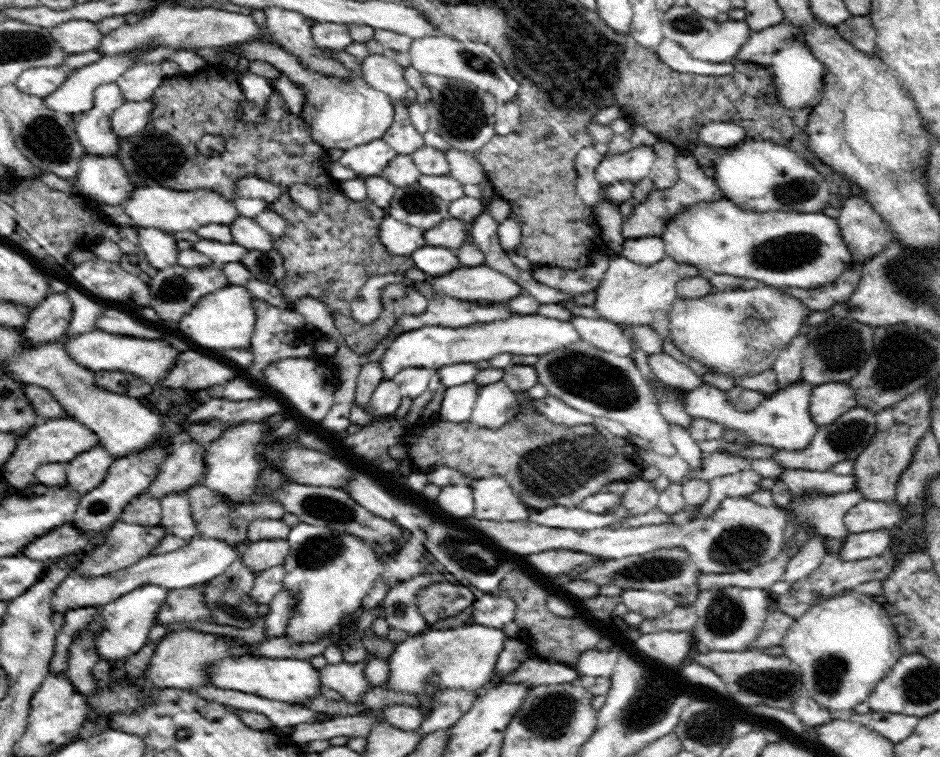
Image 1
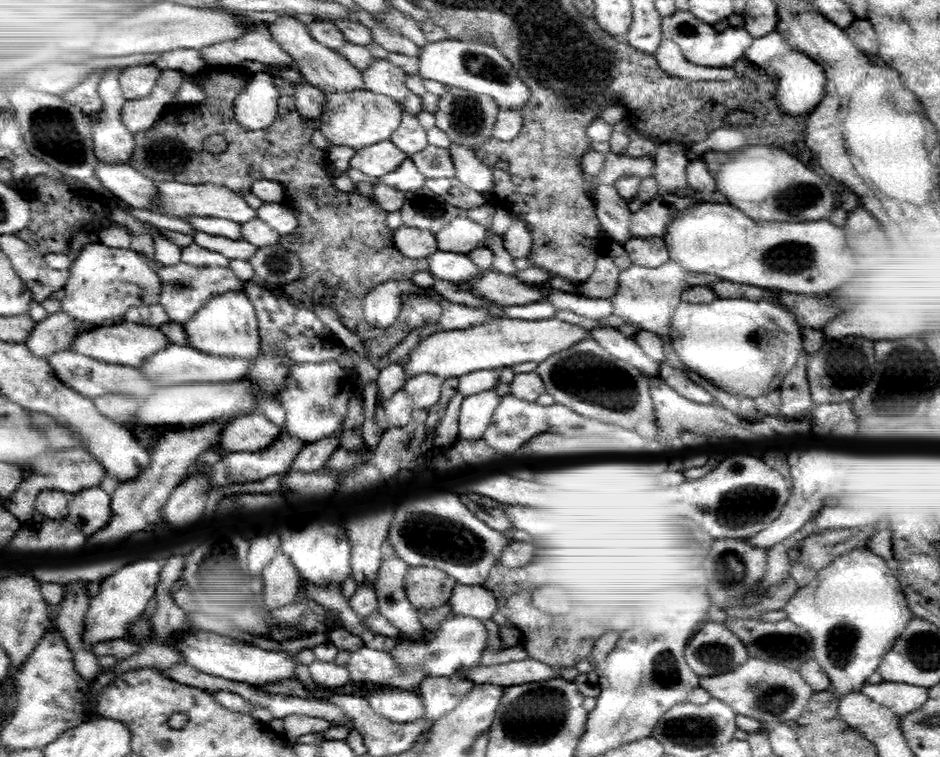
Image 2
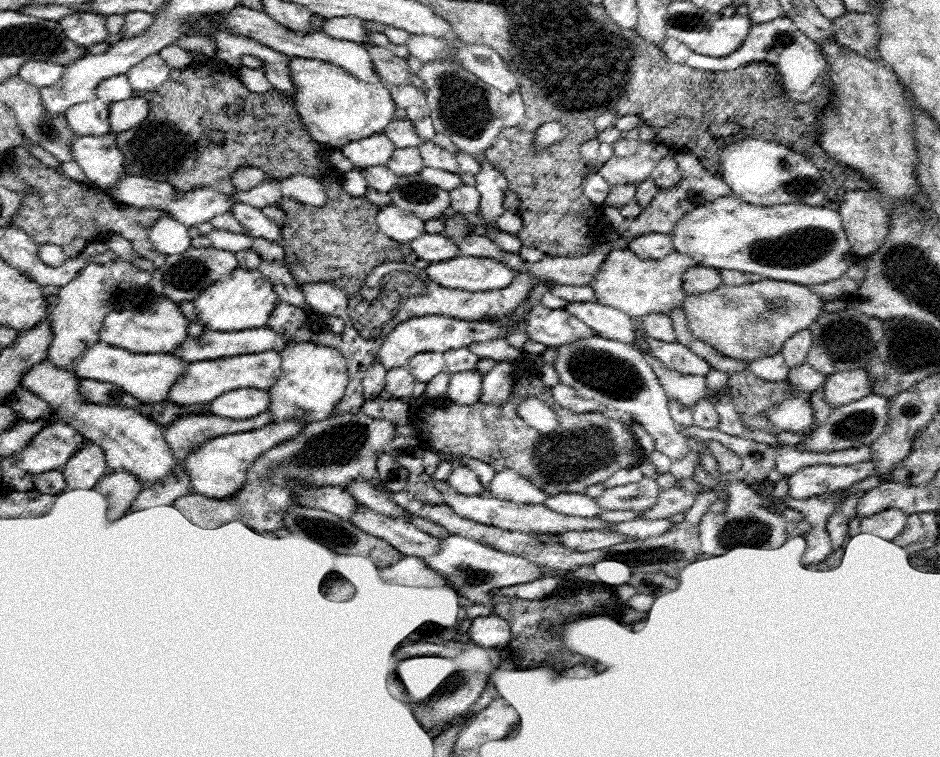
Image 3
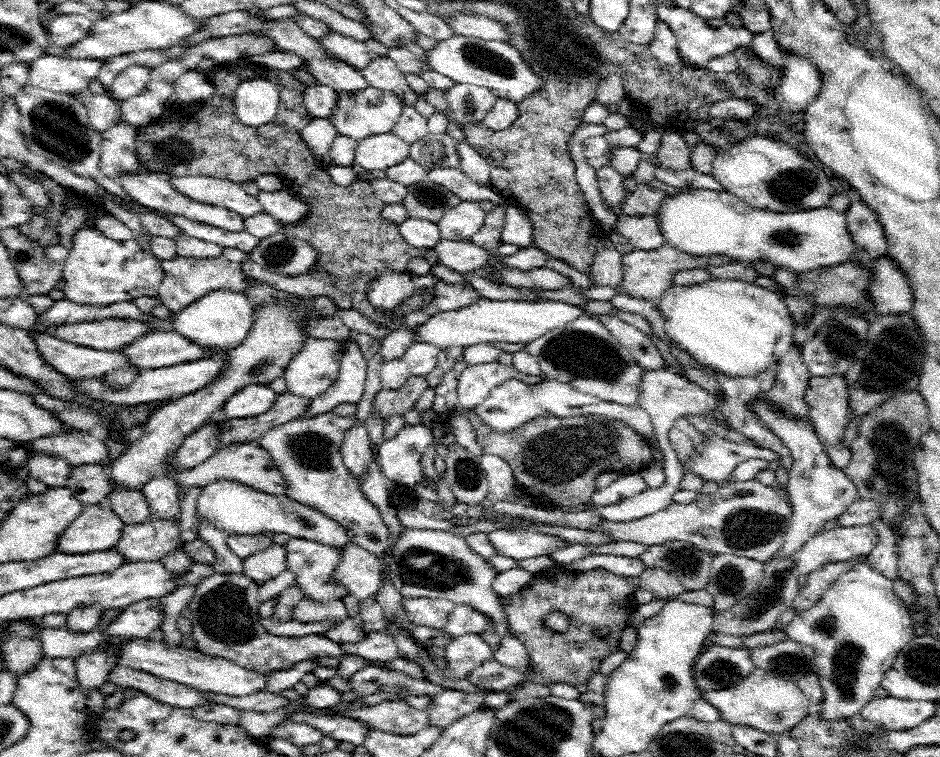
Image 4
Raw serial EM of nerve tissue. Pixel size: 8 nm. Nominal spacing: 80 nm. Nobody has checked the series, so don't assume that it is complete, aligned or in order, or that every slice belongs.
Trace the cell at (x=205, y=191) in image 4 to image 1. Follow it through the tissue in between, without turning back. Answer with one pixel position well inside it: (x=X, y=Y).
(x=159, y=209)

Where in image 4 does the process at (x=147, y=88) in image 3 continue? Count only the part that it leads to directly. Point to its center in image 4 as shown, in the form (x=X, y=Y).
(x=133, y=81)

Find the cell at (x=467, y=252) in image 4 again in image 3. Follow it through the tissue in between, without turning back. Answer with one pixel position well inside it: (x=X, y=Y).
(x=431, y=248)

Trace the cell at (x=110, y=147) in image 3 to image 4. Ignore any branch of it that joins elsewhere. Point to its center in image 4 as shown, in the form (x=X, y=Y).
(x=150, y=191)

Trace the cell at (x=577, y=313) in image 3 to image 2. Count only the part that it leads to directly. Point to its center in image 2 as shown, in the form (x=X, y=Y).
(x=611, y=340)

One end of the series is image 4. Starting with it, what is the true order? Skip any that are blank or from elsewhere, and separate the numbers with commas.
4, 2, 1, 3

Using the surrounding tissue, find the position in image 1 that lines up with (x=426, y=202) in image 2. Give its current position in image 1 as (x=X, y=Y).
(x=420, y=199)

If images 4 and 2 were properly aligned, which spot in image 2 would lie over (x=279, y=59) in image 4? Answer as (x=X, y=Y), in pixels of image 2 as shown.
(x=280, y=64)

